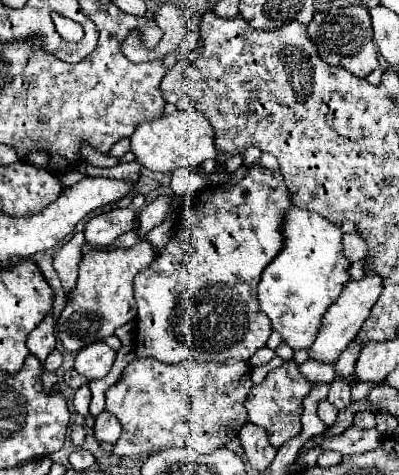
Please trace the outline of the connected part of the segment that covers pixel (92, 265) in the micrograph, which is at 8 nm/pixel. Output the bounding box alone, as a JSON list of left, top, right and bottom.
[58,196,174,354]

